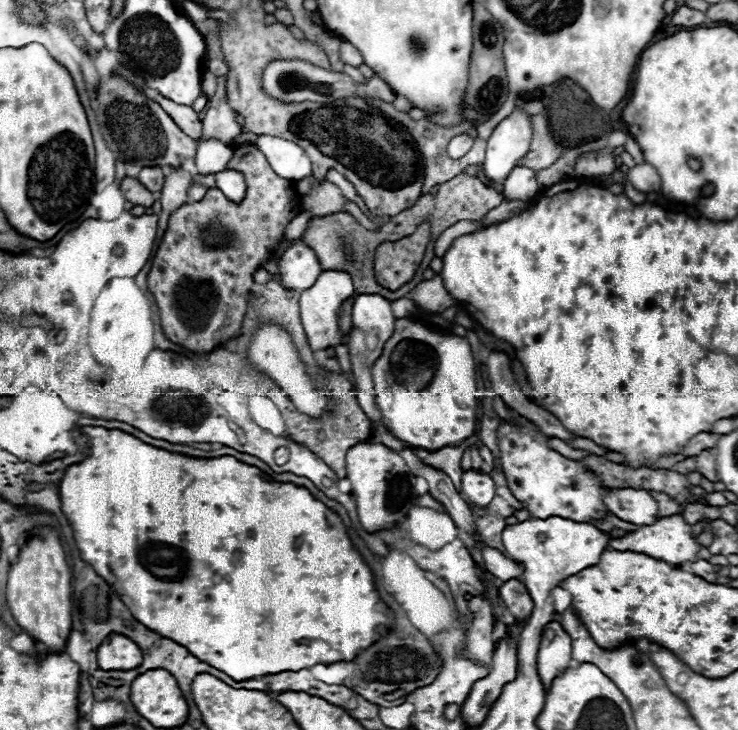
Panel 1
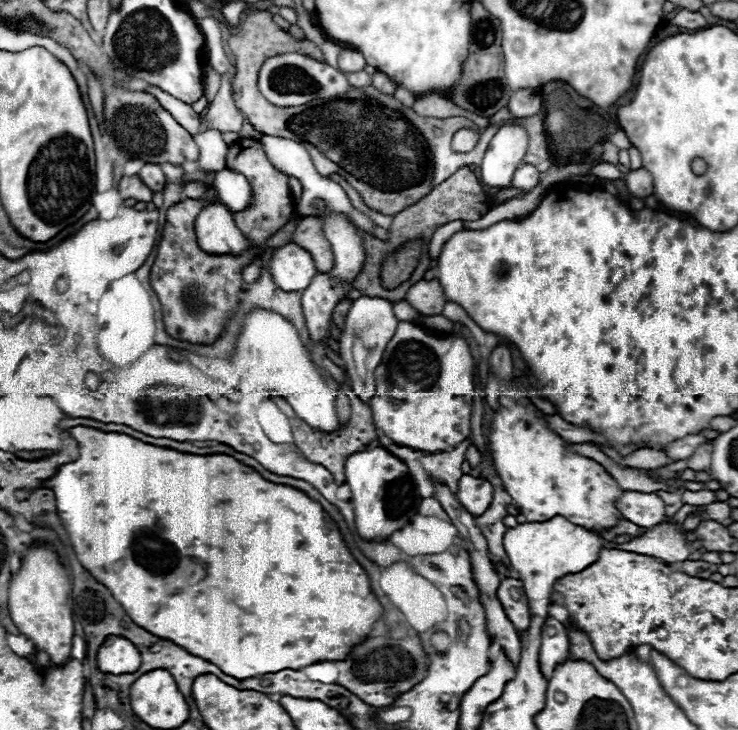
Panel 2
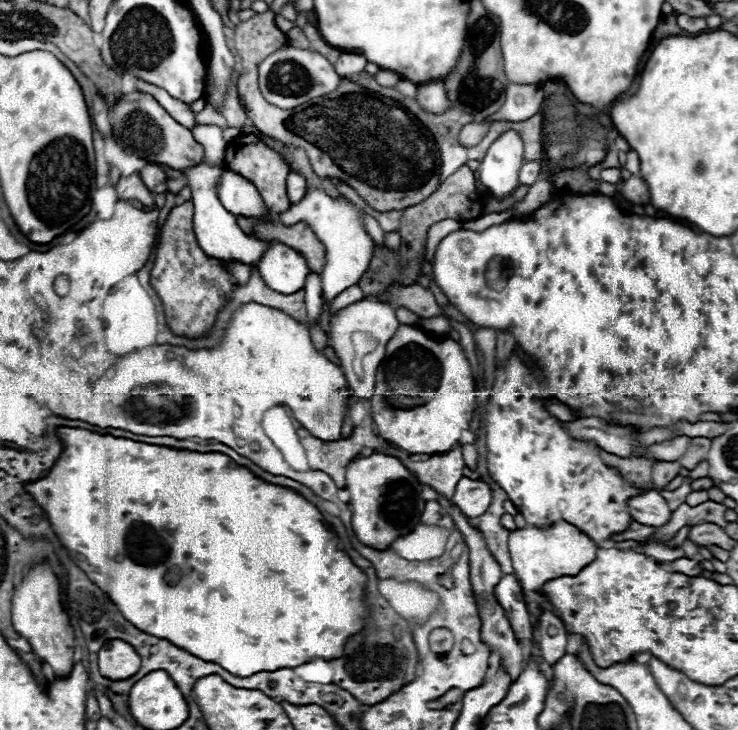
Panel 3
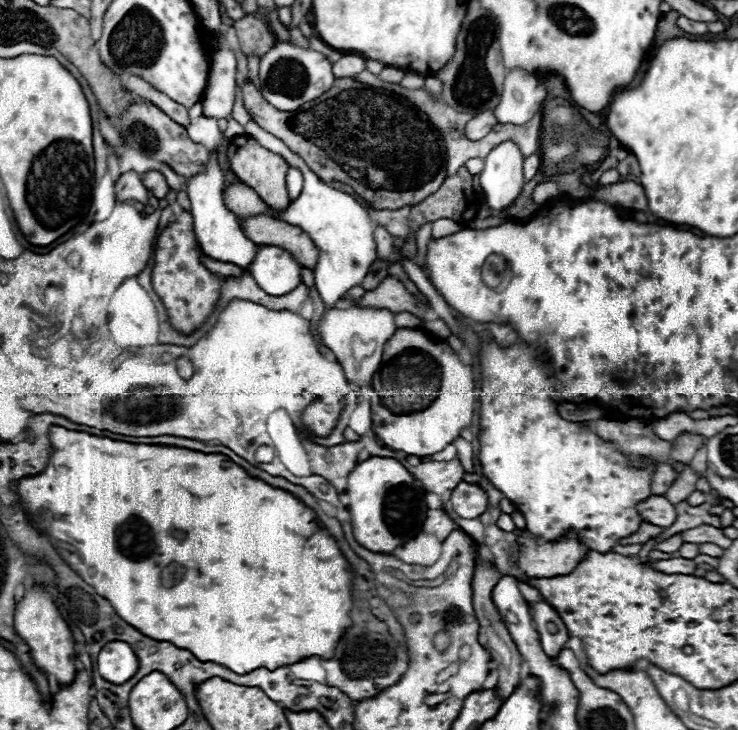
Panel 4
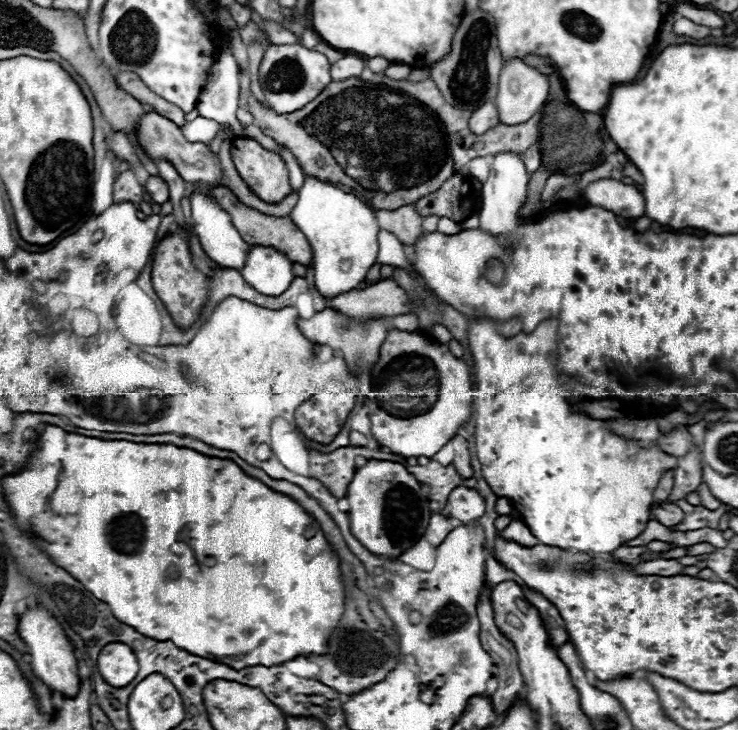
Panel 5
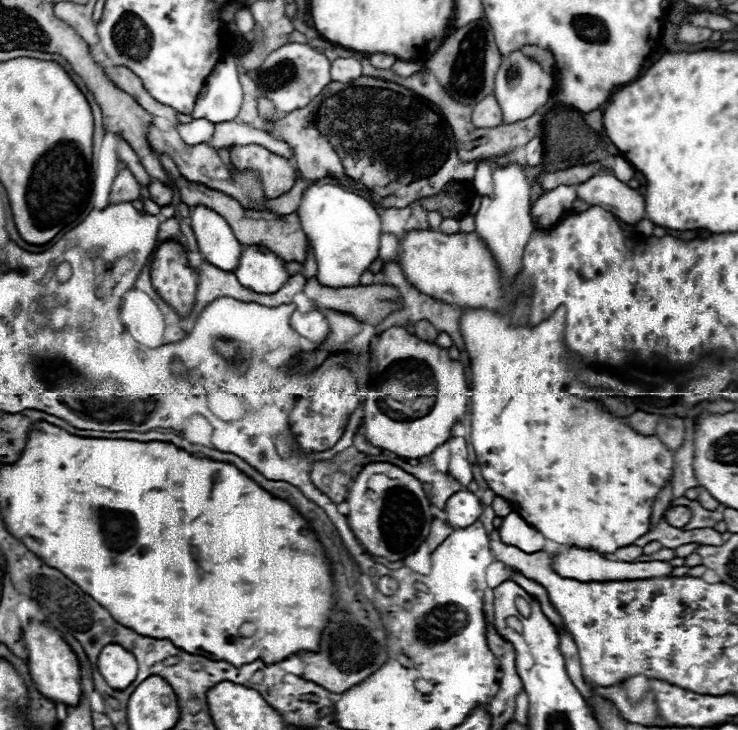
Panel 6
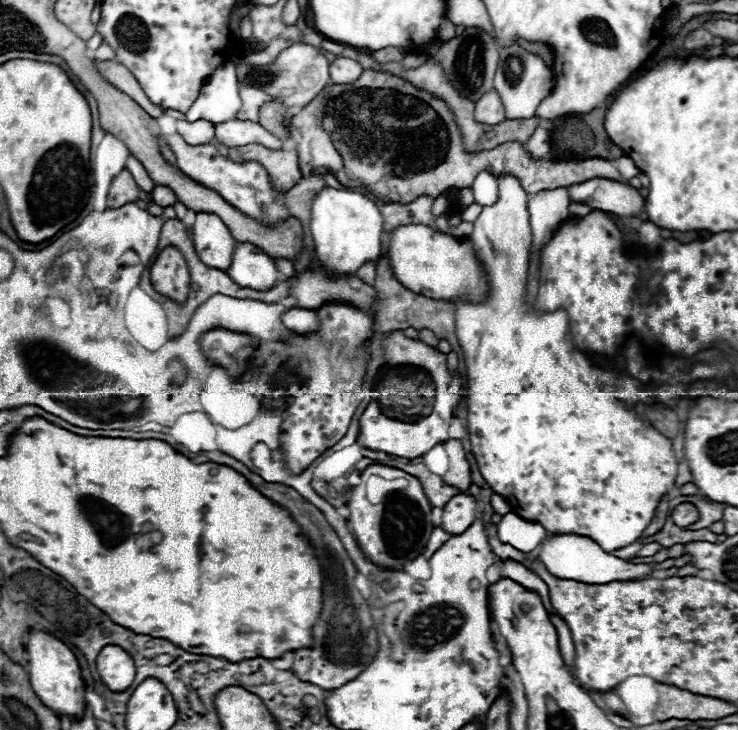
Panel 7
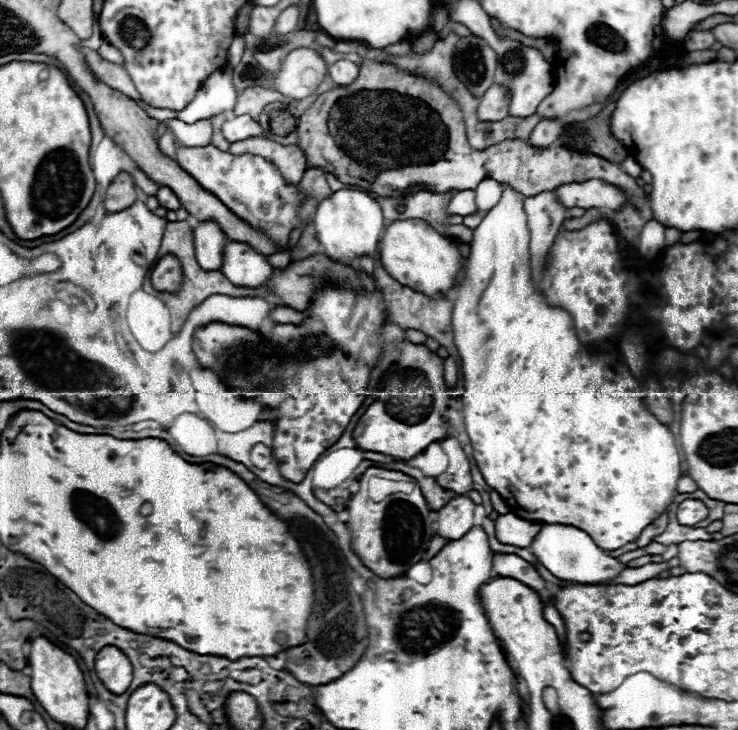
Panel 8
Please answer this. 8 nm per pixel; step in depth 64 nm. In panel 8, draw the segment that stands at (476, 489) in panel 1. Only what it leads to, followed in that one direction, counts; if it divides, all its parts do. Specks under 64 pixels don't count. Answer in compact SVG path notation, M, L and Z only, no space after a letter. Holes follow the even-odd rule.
M454 498L442 510L438 510L438 528L436 532L442 538L458 540L474 526L474 502L468 498Z

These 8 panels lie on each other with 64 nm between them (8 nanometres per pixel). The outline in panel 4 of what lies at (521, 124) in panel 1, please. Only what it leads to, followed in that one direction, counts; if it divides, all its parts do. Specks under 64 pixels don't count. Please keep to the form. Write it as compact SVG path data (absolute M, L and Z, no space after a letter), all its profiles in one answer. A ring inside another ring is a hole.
M504 142L486 156L486 166L480 174L486 204L492 210L492 216L498 216L502 224L508 222L502 216L502 210L506 210L520 196L524 186L522 162L524 156L518 146L514 146L514 142Z

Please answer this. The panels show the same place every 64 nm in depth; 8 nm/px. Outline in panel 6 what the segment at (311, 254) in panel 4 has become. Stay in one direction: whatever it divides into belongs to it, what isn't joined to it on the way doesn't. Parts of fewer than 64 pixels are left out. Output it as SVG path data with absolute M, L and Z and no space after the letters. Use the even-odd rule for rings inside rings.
M178 176L176 180L176 188L180 192L180 200L184 204L188 204L190 208L202 204L206 208L212 208L214 212L222 214L222 218L226 218L226 222L230 224L230 228L234 230L234 236L238 238L240 244L258 244L268 248L270 252L274 252L276 256L280 256L282 260L290 262L304 262L306 258L306 234L302 230L302 224L298 220L296 214L288 214L288 216L276 216L272 212L252 212L252 210L242 210L242 206L238 206L238 202L234 202L232 198L226 198L226 194L218 194L218 190L210 190L202 184L196 182L188 182L184 176Z

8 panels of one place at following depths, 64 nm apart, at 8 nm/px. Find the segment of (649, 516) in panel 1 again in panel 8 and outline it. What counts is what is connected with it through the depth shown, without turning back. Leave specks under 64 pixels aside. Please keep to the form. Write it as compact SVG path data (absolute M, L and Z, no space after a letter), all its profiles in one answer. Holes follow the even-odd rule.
M684 500L678 504L678 522L682 526L694 526L708 516L708 508L700 500Z

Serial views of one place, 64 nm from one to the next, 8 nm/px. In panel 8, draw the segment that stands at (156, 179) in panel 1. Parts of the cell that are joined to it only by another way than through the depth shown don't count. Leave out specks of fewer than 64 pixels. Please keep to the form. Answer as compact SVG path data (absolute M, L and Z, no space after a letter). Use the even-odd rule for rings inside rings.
M162 186L162 188L158 190L156 198L158 198L160 206L164 206L166 210L178 210L178 208L180 208L180 200L178 200L178 196L176 196L170 188L166 188L166 186Z

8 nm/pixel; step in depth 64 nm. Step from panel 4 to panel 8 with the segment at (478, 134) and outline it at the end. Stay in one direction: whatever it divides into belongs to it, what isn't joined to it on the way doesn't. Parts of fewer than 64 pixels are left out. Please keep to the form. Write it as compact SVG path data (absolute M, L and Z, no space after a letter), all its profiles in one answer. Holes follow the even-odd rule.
M494 84L480 98L478 118L482 122L500 122L508 116L508 108L510 108L510 90L506 86Z

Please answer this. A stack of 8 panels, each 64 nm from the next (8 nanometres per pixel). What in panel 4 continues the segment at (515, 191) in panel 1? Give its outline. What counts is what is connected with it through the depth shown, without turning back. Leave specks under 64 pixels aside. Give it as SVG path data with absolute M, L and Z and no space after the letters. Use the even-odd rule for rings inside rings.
M532 154L532 156L524 158L524 178L526 178L526 182L536 176L538 168L540 168L540 156L538 154Z

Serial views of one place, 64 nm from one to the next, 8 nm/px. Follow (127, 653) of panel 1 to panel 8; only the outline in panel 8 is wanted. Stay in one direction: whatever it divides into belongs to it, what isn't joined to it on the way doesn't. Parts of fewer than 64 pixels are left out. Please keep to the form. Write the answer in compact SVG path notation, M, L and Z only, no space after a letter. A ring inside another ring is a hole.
M106 646L96 654L94 670L112 694L124 694L132 682L132 666L116 646Z

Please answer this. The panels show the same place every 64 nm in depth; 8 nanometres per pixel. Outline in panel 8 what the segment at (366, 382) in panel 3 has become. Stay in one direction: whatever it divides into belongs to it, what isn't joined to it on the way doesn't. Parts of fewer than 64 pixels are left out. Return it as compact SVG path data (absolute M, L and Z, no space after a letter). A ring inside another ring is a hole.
M276 306L270 312L270 320L278 322L278 324L300 324L304 320L302 312L296 312L292 308L284 308L284 306Z

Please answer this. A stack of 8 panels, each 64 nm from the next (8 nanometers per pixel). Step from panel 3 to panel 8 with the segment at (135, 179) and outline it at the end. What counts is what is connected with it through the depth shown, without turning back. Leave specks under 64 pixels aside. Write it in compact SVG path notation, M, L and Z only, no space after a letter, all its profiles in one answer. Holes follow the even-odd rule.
M120 172L114 182L108 186L104 196L104 208L106 212L120 212L128 206L132 206L138 200L138 192L134 186L134 180L128 172Z

